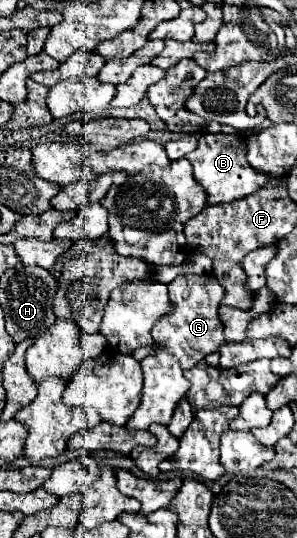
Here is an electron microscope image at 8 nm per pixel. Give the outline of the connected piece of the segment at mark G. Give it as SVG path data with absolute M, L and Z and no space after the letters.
M177 276L171 284L167 284L171 312L161 318L151 334L163 348L157 350L153 356L141 360L143 368L143 390L141 390L141 404L135 410L133 418L125 424L127 430L147 430L153 422L169 424L175 406L189 390L189 380L181 374L197 366L205 356L219 350L223 344L223 322L219 318L219 304L223 298L223 286L217 278L205 276Z

